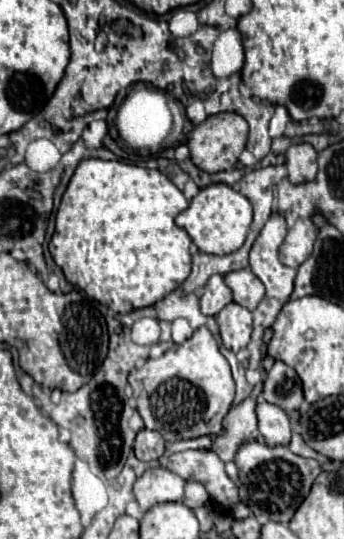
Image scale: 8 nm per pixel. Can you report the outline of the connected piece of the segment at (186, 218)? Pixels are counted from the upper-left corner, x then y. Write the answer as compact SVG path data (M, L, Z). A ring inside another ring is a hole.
M216 183L200 189L200 193L190 201L190 207L176 217L176 225L186 229L186 233L192 237L198 249L202 253L212 255L228 255L232 251L238 251L246 241L250 223L252 223L250 201L242 193L236 193L226 183Z

